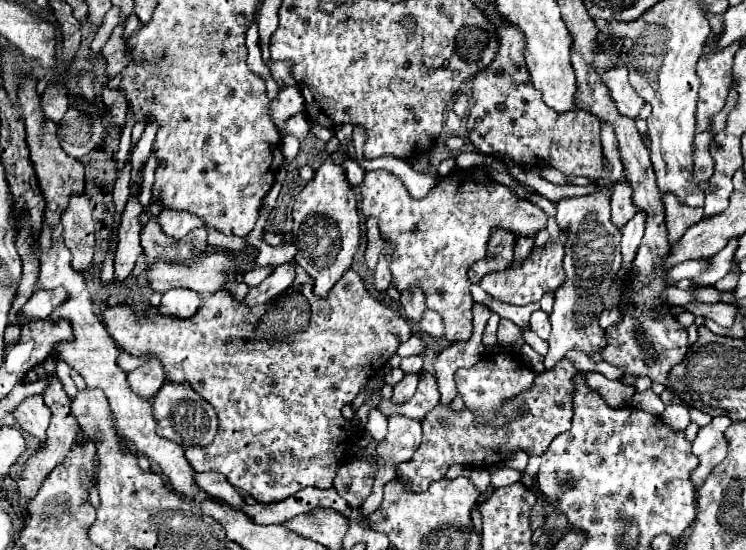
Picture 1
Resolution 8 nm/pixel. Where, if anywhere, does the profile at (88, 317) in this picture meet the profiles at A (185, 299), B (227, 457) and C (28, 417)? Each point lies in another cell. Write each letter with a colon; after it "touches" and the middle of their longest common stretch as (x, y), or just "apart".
A: apart
B: touches (111, 337)
C: apart

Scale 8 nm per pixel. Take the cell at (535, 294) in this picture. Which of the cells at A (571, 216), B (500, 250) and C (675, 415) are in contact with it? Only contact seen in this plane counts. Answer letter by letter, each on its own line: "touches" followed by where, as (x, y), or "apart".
A: touches (563, 257)
B: touches (493, 271)
C: apart

